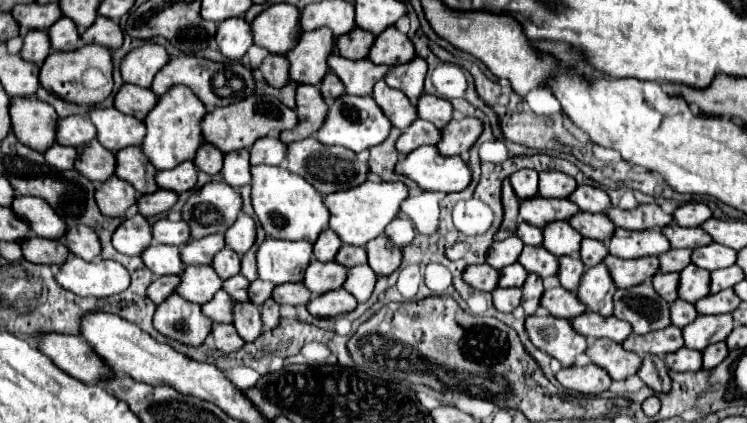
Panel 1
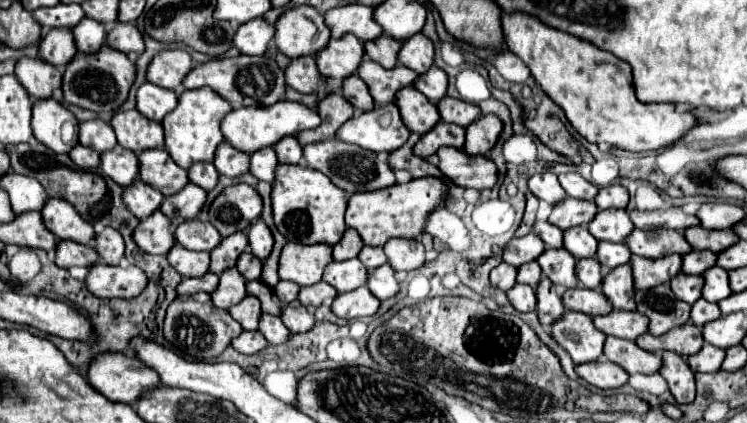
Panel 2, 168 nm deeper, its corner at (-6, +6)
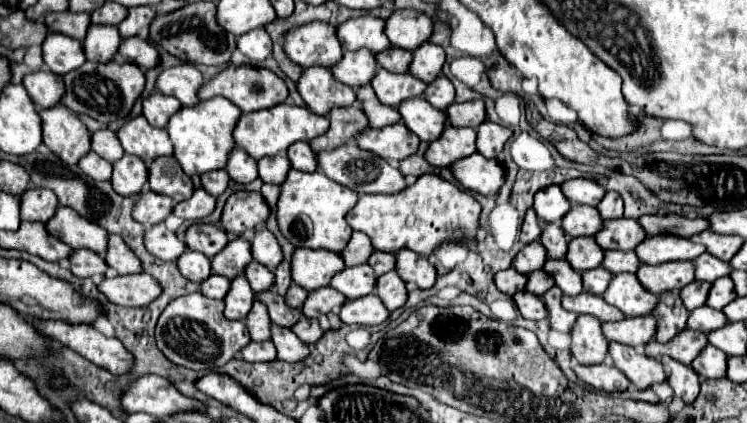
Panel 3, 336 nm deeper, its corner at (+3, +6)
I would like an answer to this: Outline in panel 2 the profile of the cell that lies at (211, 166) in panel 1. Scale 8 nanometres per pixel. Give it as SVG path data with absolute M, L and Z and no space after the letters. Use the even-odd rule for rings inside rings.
M224 142L222 146L218 146L218 154L214 158L214 166L220 174L236 178L242 174L250 172L250 156L236 150L232 144Z

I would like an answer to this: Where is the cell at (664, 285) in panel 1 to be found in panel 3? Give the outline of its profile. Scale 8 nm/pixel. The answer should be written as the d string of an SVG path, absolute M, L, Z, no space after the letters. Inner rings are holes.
M695 280L693 284L689 282L689 286L683 286L679 290L679 294L681 294L681 300L685 302L685 308L687 310L695 310L695 308L703 306L705 300L707 300L709 288L711 288L711 284L709 282L701 282L701 280Z

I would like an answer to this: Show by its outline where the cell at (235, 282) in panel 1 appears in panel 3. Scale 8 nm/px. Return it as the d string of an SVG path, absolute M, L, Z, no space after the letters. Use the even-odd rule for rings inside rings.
M263 290L263 292L257 292L255 296L257 296L257 300L265 302L269 316L271 316L271 322L275 322L283 328L293 326L301 318L301 312L289 308L279 294L273 294L273 290Z

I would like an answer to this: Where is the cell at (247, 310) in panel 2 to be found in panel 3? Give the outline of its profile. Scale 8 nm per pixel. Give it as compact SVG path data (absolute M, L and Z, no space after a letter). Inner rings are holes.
M255 300L243 322L245 322L245 326L249 326L249 336L251 336L253 342L269 340L269 324L271 324L271 318L267 314L265 304L261 304L259 300Z

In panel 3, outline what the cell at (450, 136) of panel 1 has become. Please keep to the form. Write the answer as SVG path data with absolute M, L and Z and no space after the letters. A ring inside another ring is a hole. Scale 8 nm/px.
M485 120L477 128L477 152L483 154L485 158L495 158L503 150L503 144L511 138L511 134L513 134L511 128Z

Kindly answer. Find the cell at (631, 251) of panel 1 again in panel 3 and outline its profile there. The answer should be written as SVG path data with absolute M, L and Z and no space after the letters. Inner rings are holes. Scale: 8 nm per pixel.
M675 234L647 236L635 254L645 264L661 264L669 260L695 260L705 252L705 246L693 244L689 238L677 238Z

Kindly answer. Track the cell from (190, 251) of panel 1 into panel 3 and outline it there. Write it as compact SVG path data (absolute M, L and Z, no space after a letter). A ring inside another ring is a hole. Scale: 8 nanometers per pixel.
M237 236L225 246L225 250L221 250L221 254L215 254L211 258L211 266L215 274L235 278L251 260L253 258L251 258L249 240L245 240L243 236Z

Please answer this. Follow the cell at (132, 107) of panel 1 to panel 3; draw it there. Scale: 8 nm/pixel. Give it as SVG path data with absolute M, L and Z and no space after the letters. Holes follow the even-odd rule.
M153 92L147 98L143 98L143 116L153 124L155 128L165 128L171 114L175 114L181 108L181 102L173 96L165 96L161 92Z

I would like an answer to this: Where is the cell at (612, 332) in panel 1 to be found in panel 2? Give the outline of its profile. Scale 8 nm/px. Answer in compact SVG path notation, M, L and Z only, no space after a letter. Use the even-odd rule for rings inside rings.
M612 310L606 316L596 316L594 324L606 336L618 336L618 338L624 338L624 340L636 340L638 336L648 332L650 320L640 312Z

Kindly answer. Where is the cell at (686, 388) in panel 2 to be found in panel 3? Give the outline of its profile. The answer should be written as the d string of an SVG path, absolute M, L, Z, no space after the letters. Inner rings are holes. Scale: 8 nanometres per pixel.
M661 358L661 362L667 374L667 384L673 388L675 398L681 398L685 404L691 404L699 394L699 376L695 374L695 370L673 358Z

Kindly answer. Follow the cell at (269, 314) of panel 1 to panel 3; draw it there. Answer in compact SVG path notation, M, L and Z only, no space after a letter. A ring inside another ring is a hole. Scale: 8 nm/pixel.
M301 318L301 322L297 322L297 326L291 326L291 330L305 344L315 344L323 334L323 328L319 328L317 320L313 320L313 318Z

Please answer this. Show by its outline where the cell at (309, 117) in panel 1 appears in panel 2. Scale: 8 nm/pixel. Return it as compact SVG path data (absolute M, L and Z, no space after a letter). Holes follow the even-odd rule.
M330 94L326 98L322 98L318 104L318 114L322 118L322 126L318 126L314 130L304 130L302 134L298 134L298 142L302 146L306 146L306 144L334 138L338 128L344 122L348 122L354 116L354 112L356 112L356 108L342 94Z

